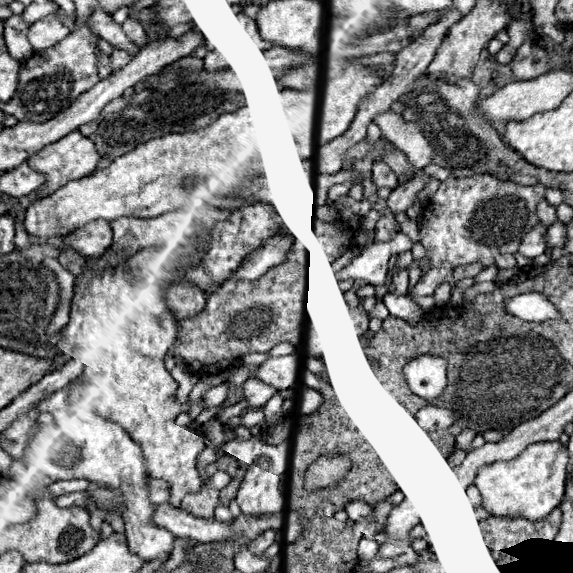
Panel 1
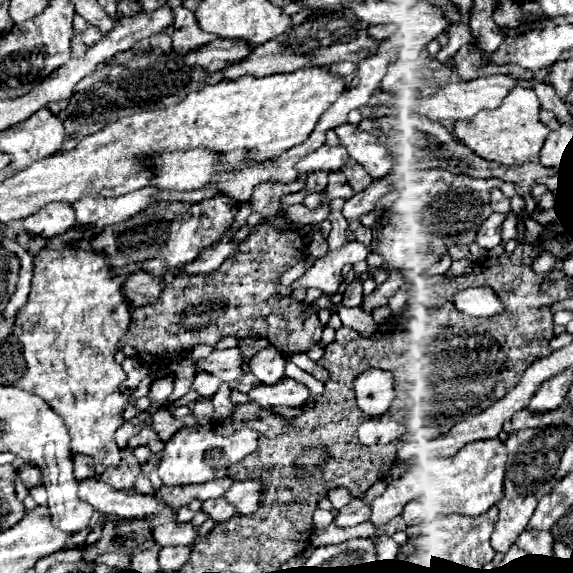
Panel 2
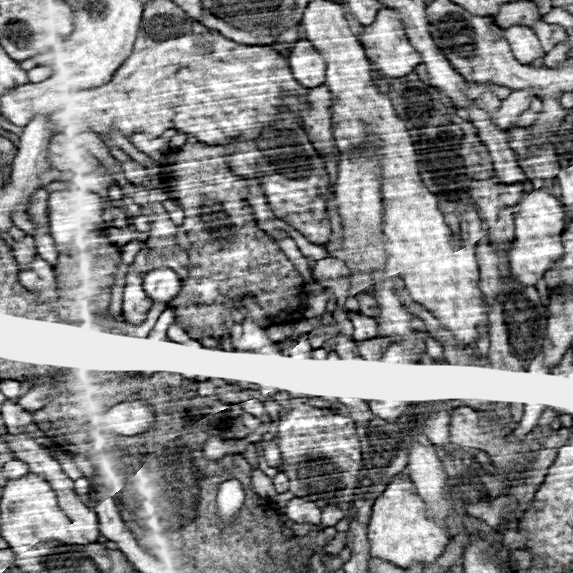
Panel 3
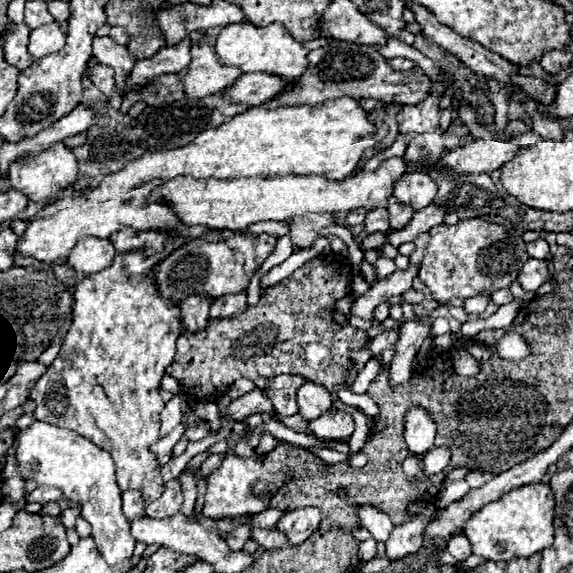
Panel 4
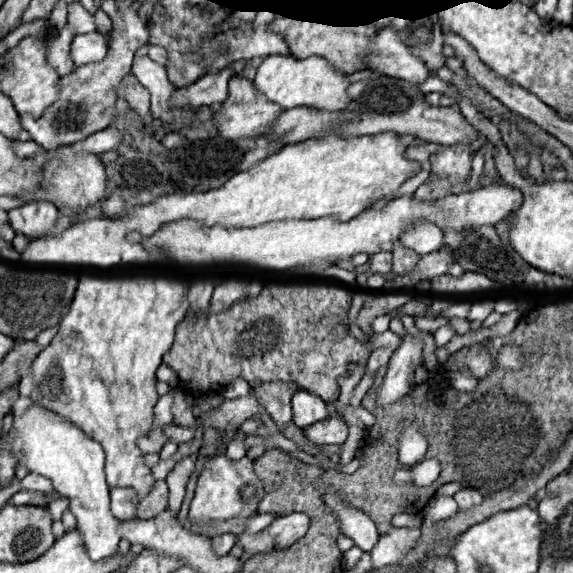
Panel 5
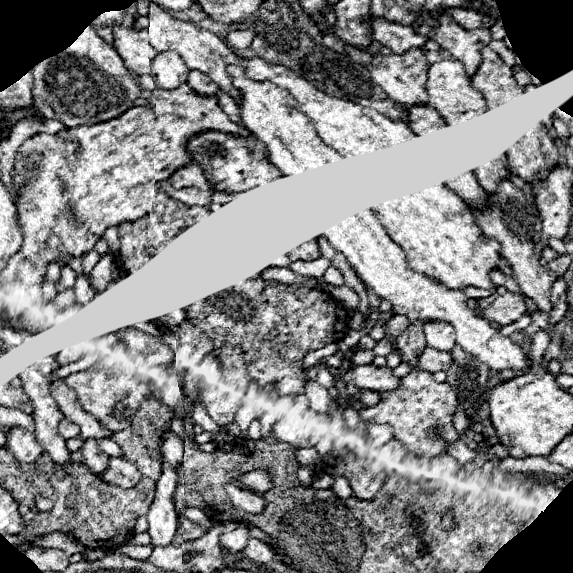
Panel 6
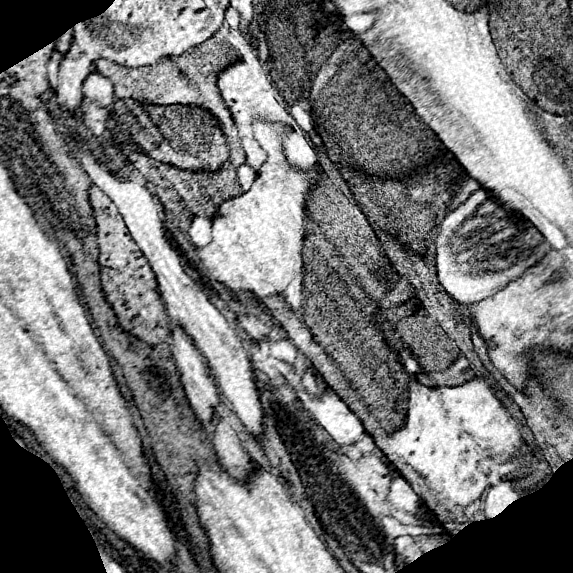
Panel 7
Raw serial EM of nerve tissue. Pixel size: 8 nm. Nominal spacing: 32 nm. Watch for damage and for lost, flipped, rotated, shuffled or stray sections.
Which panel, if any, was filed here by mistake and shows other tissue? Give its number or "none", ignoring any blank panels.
7

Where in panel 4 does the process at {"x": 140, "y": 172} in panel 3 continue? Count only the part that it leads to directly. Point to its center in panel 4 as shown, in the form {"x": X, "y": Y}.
{"x": 194, "y": 434}

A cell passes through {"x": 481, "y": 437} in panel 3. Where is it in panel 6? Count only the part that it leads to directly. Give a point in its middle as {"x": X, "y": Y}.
{"x": 505, "y": 308}

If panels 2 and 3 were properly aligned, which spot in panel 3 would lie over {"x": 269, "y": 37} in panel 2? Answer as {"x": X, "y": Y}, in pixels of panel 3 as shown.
{"x": 514, "y": 261}

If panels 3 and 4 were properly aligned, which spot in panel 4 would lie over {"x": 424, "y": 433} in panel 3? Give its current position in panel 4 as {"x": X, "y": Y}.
{"x": 448, "y": 154}

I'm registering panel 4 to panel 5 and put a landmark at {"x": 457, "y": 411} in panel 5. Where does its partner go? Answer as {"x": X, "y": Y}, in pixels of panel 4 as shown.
{"x": 463, "y": 397}

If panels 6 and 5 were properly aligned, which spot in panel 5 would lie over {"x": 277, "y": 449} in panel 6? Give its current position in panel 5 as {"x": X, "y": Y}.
{"x": 397, "y": 413}

